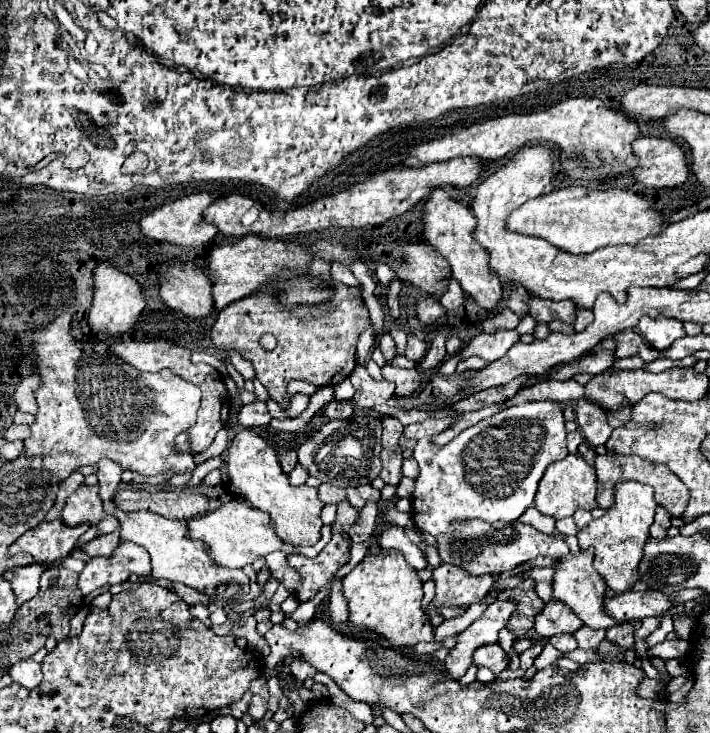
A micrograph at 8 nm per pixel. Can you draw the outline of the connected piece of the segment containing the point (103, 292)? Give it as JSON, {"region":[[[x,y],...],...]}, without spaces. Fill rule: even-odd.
{"region":[[[98,262],[96,270],[94,270],[94,280],[96,280],[94,302],[92,302],[92,310],[90,310],[90,328],[92,328],[92,332],[94,334],[102,332],[102,334],[114,336],[114,338],[132,332],[134,326],[140,320],[140,314],[142,314],[144,306],[146,306],[138,282],[132,276],[122,274],[120,270],[116,270],[110,262]]]}

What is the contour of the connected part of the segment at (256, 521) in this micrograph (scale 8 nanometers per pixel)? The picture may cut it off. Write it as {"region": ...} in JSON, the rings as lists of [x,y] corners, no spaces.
{"region":[[[238,498],[226,502],[214,512],[188,520],[188,538],[204,542],[212,560],[228,568],[244,568],[246,564],[254,564],[258,558],[264,558],[276,550],[284,554],[298,554],[294,546],[286,546],[276,536],[276,528],[272,528],[272,520],[266,512],[260,512]]]}

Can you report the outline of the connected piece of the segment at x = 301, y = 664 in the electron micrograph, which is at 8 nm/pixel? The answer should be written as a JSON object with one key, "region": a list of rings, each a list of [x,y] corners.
{"region":[[[296,658],[296,660],[290,664],[290,668],[292,668],[292,674],[296,676],[298,682],[304,682],[306,678],[314,678],[314,674],[318,672],[318,670],[312,668],[306,660],[300,660],[300,658]]]}

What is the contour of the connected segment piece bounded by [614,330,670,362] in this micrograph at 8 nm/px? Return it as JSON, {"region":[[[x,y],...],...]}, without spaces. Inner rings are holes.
{"region":[[[624,330],[614,338],[616,338],[616,356],[618,358],[640,356],[642,360],[652,362],[658,358],[668,358],[668,354],[670,354],[670,350],[656,352],[654,348],[648,348],[648,344],[642,340],[642,336],[638,332],[632,332],[632,330]]]}

